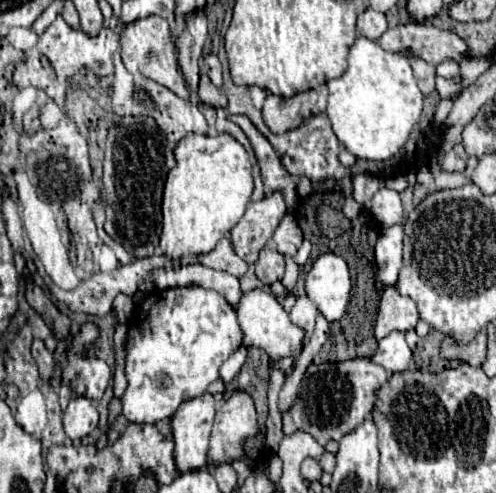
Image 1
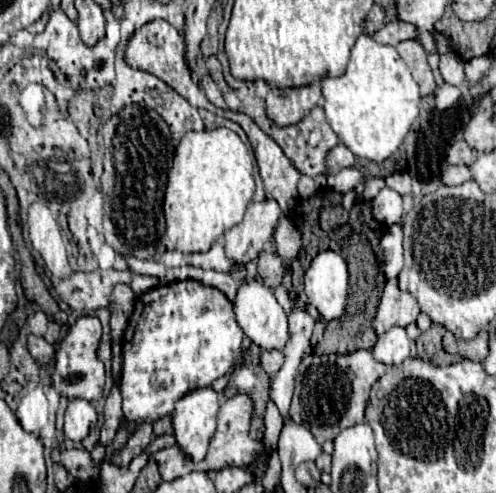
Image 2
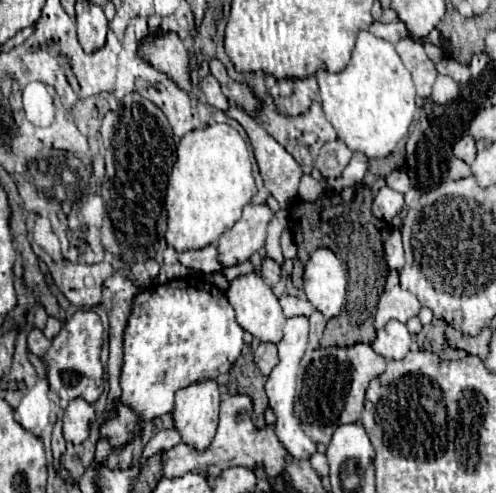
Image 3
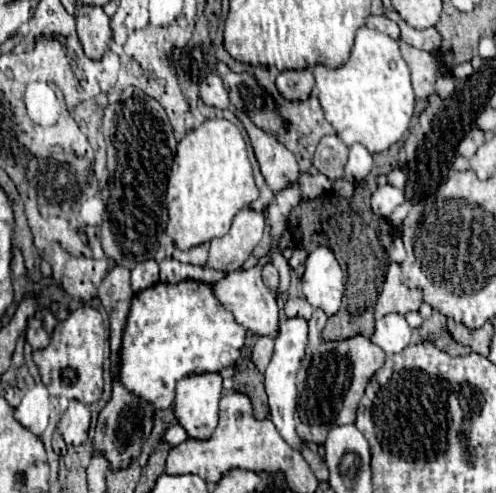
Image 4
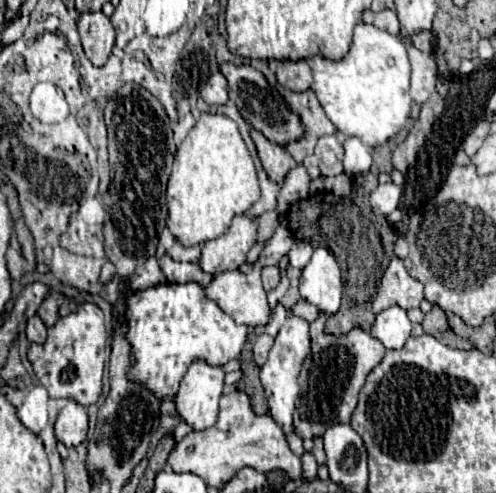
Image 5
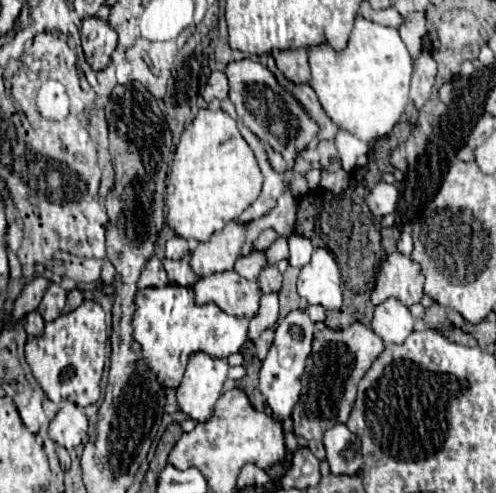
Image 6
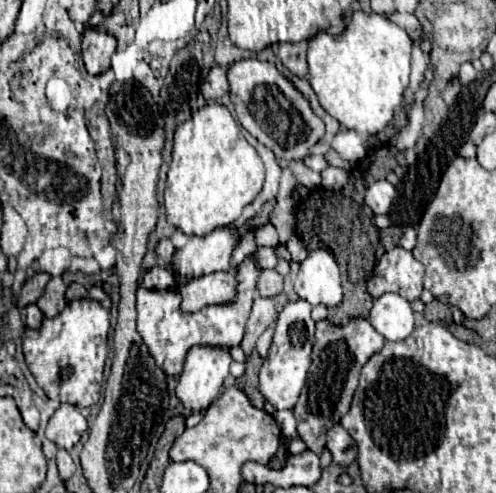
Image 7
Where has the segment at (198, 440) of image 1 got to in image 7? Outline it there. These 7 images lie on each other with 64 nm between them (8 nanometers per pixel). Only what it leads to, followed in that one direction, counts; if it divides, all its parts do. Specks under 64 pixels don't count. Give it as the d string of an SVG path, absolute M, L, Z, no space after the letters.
M194 346L184 362L176 384L176 396L190 412L204 412L220 394L228 376L230 352L210 346Z

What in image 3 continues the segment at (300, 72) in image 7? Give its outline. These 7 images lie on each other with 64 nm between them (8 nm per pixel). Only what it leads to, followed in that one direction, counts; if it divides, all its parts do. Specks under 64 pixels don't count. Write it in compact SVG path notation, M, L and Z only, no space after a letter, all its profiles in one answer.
M316 78L304 80L280 80L273 86L269 94L274 100L277 112L284 116L298 116L300 112L308 112L310 104L316 96Z

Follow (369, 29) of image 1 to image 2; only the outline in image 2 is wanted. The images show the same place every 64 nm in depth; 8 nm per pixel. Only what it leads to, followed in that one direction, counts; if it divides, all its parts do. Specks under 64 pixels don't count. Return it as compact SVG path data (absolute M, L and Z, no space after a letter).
M374 6L370 12L368 12L368 16L364 18L364 30L366 30L366 34L370 34L370 36L374 36L380 28L384 28L384 24L386 24L386 14L384 14L384 10L382 8L378 8L378 6Z

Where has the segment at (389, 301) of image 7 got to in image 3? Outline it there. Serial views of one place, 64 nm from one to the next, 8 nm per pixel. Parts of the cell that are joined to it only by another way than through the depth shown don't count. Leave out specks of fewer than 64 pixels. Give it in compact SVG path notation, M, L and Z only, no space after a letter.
M392 320L382 328L372 342L372 348L386 360L402 360L412 346L412 336L404 324Z

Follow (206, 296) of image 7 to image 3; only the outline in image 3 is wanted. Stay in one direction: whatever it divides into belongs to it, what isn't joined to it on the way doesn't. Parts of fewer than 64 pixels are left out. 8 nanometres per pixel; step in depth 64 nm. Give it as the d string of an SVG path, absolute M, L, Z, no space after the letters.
M246 274L246 276L240 276L236 280L230 282L230 288L226 290L226 298L228 302L232 304L232 308L236 310L236 320L238 324L250 332L258 342L272 342L272 344L278 344L284 336L282 328L284 328L284 314L282 314L282 308L278 304L278 298L274 296L272 288L264 284L264 280L260 278L260 274Z

